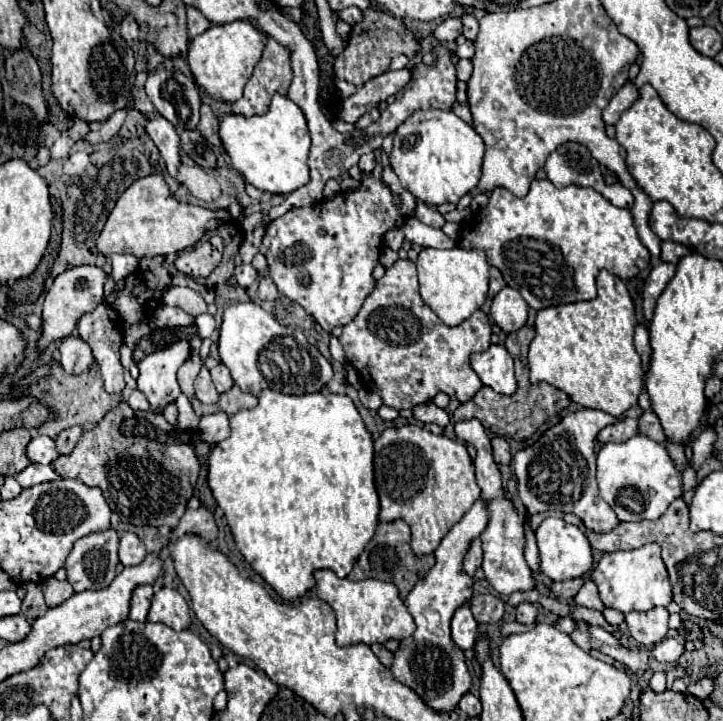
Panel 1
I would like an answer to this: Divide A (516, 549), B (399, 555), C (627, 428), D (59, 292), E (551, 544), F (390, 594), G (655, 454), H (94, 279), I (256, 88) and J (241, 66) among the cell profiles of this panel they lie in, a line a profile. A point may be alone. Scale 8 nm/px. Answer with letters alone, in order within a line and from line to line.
A
B
C
D H
E
F
G
I
J

